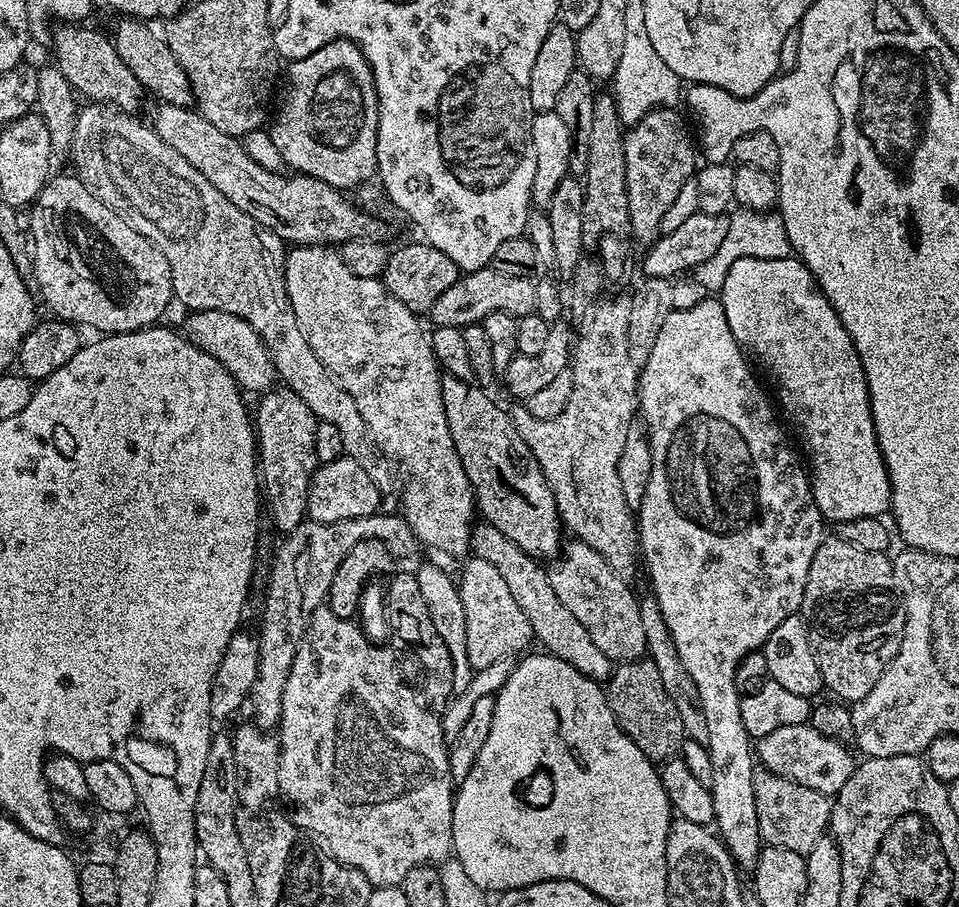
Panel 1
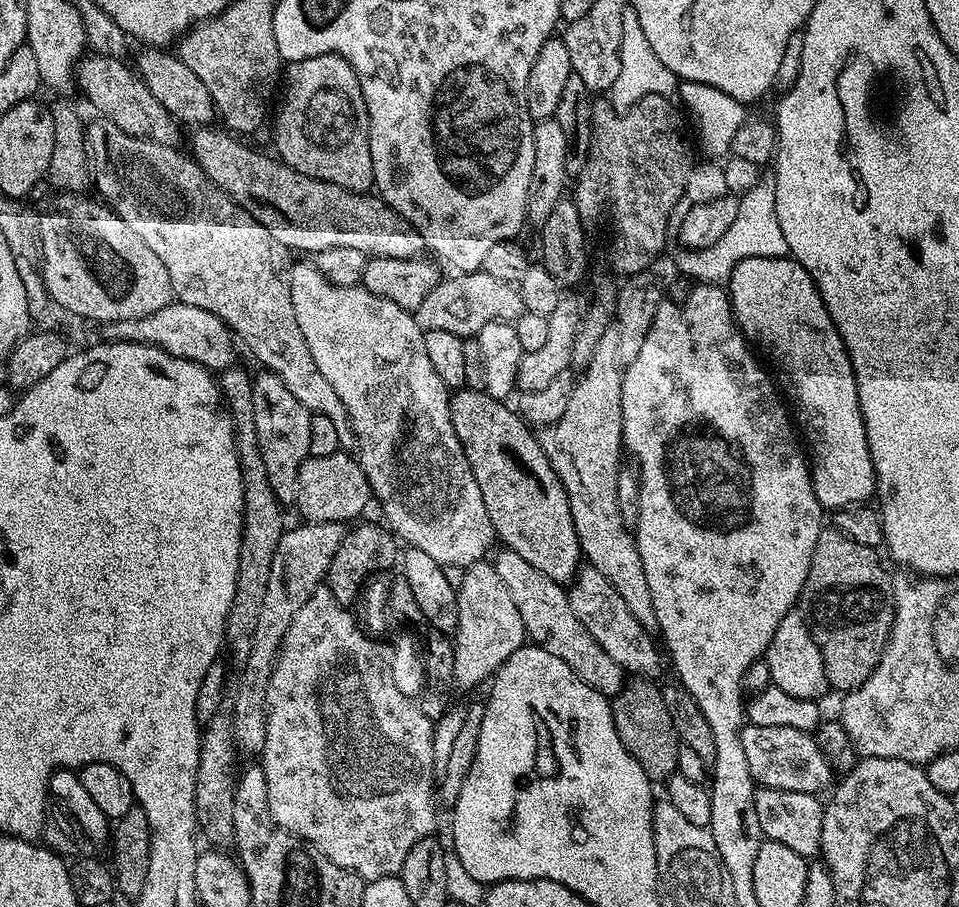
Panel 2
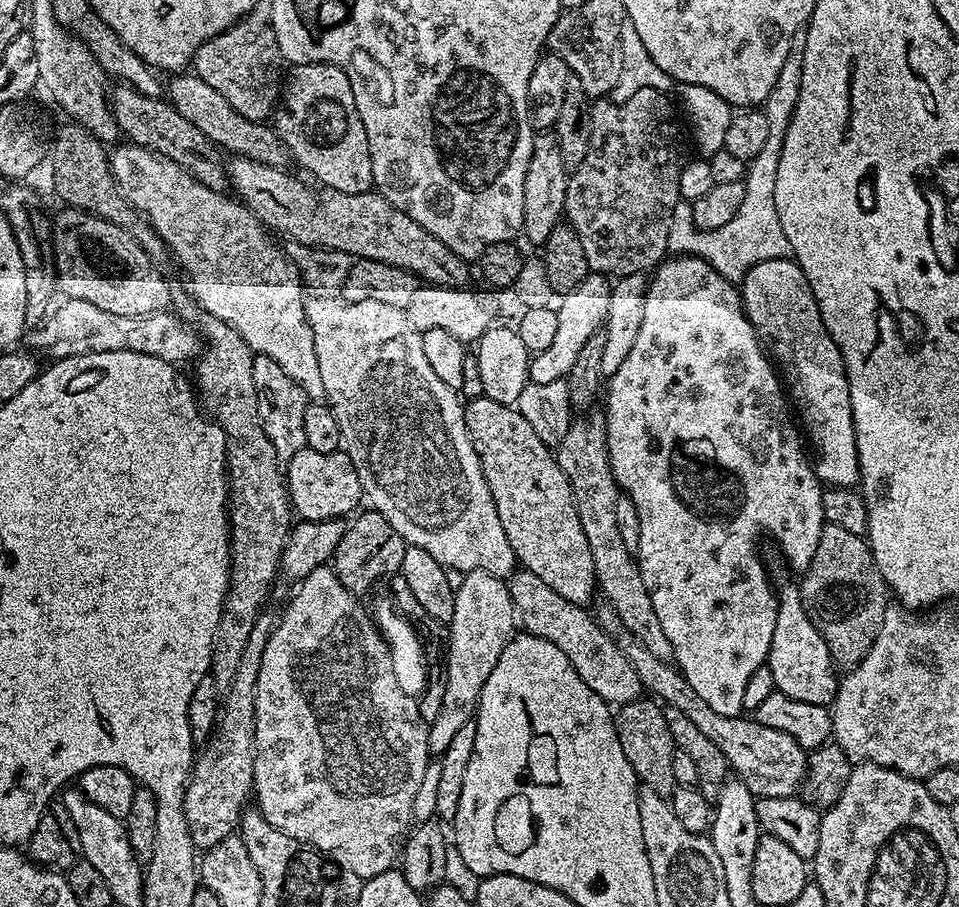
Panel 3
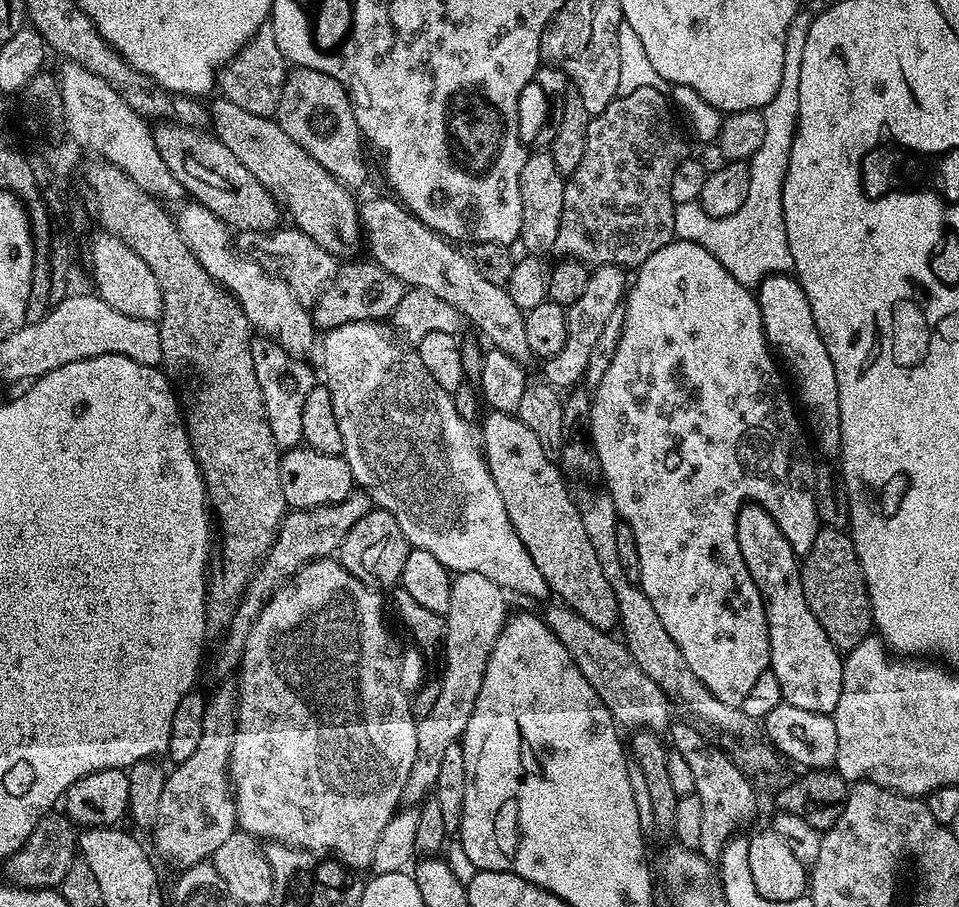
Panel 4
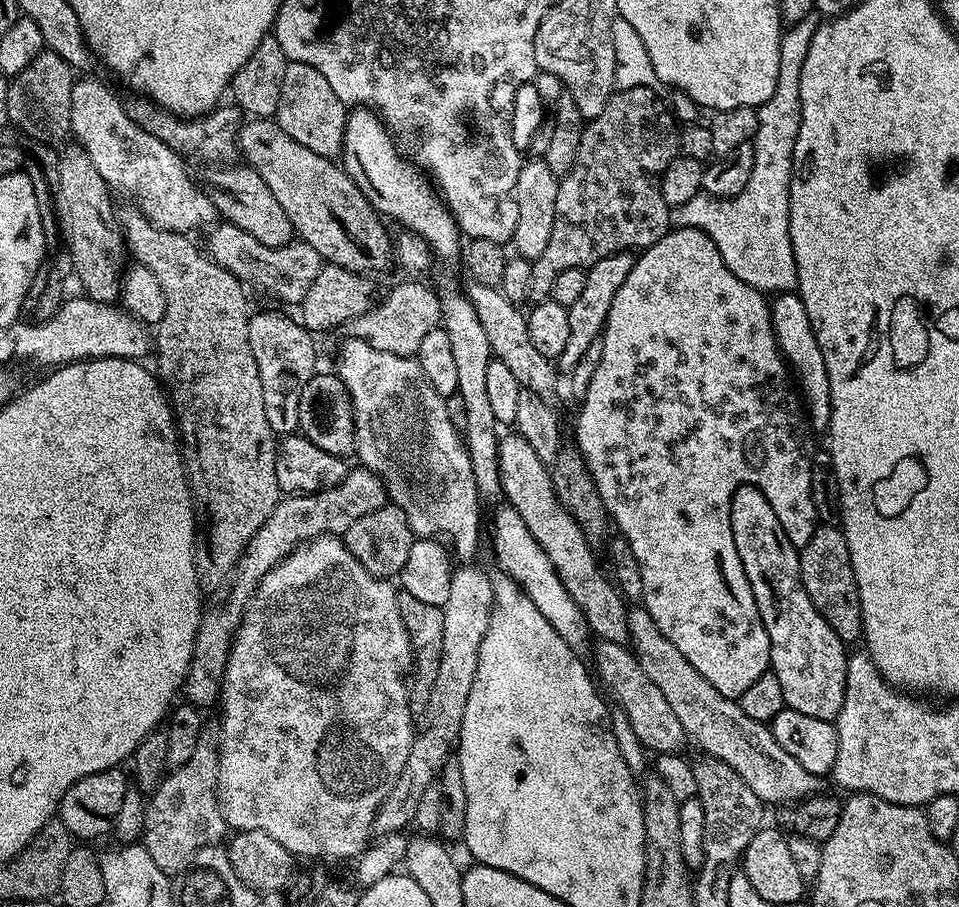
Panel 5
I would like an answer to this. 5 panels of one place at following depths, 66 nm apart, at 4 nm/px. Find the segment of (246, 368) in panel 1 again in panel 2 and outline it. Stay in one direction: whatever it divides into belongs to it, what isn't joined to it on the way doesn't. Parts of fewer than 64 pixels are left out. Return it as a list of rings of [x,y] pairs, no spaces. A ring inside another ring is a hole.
[[[179,302],[162,306],[162,310],[146,314],[146,318],[103,325],[102,332],[108,335],[105,337],[109,341],[124,340],[127,344],[153,344],[155,348],[166,350],[178,358],[186,358],[209,370],[233,367],[235,360],[232,359],[236,356],[236,348],[238,349],[232,329],[225,320],[218,318],[218,314],[210,314],[210,310]]]

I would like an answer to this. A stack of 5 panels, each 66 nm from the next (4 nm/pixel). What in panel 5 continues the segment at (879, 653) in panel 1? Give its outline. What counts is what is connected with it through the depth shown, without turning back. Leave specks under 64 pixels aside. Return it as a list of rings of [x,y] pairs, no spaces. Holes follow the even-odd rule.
[[[820,524],[810,534],[810,542],[799,549],[800,577],[810,602],[830,622],[830,630],[845,642],[859,641],[864,631],[862,606],[858,598],[858,586],[854,582],[854,570],[850,566],[850,546],[846,546],[843,527],[835,524]]]

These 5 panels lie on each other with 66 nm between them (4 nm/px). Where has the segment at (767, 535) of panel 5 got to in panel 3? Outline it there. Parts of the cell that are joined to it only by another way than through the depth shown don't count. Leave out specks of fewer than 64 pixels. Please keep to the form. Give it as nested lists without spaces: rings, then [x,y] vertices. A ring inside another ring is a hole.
[[[795,579],[784,580],[778,584],[774,638],[770,642],[766,666],[770,674],[774,674],[776,691],[790,698],[798,698],[798,702],[828,706],[836,699],[838,669],[830,658],[830,650],[826,650],[826,642],[822,642],[822,634],[818,634],[814,622],[806,618],[806,610],[800,597],[800,585]]]

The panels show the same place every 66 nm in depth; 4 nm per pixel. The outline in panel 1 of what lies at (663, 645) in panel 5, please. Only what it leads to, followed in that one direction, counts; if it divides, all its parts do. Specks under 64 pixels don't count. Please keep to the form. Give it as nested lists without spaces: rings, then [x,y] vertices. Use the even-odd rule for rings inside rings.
[[[601,299],[599,302],[591,305],[592,313],[588,316],[588,321],[584,324],[584,329],[578,332],[574,340],[574,351],[571,358],[572,377],[574,378],[574,390],[570,390],[570,402],[566,402],[566,410],[562,410],[562,414],[558,414],[558,418],[534,418],[534,414],[528,412],[527,407],[523,403],[513,403],[510,408],[510,415],[514,426],[518,430],[518,434],[522,434],[522,442],[532,452],[532,457],[538,462],[538,466],[542,470],[542,474],[548,480],[550,490],[556,499],[556,509],[560,511],[560,519],[563,527],[568,528],[577,539],[580,539],[590,545],[594,550],[598,550],[598,554],[602,554],[602,558],[606,558],[606,562],[610,562],[610,566],[614,566],[614,570],[618,575],[625,578],[631,577],[631,572],[635,570],[636,564],[638,568],[638,520],[634,515],[634,510],[630,506],[626,506],[626,498],[622,495],[622,481],[618,478],[618,460],[622,455],[622,446],[626,446],[626,434],[630,430],[630,426],[634,422],[634,417],[638,412],[638,370],[634,366],[634,362],[630,362],[630,342],[628,341],[628,331],[630,330],[630,303],[624,300],[608,300]]]

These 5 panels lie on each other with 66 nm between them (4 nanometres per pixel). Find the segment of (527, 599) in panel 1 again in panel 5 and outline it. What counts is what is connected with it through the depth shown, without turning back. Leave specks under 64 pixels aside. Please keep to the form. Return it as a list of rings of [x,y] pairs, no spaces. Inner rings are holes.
[[[599,641],[596,646],[594,662],[592,661],[595,675],[603,689],[610,692],[614,700],[612,702],[623,710],[626,718],[630,718],[630,726],[634,726],[634,734],[638,734],[645,749],[652,754],[679,753],[684,740],[686,741],[682,722],[678,722],[674,710],[670,710],[662,690],[658,690],[658,686],[654,686],[650,678],[646,678],[636,653],[625,644]]]

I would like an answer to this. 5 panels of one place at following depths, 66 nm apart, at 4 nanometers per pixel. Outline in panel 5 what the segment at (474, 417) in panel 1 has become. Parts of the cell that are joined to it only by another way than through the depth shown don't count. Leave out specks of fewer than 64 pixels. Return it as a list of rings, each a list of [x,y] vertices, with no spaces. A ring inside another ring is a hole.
[[[511,434],[499,441],[498,466],[500,481],[504,491],[503,499],[526,522],[526,530],[534,534],[538,546],[546,550],[558,578],[562,578],[562,586],[566,586],[566,594],[578,602],[578,610],[588,623],[588,631],[599,641],[608,643],[629,643],[628,609],[620,589],[600,570],[595,556],[592,554],[590,542],[586,538],[576,520],[563,508],[555,494],[551,482],[552,473],[549,465],[543,464],[534,454],[530,442],[518,434]]]

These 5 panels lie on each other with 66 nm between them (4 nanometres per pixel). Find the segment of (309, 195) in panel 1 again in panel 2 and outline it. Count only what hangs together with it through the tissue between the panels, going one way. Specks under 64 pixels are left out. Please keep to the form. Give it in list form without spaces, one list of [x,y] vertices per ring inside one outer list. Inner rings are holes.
[[[196,126],[191,129],[192,159],[208,175],[210,182],[218,185],[239,208],[262,222],[262,226],[266,226],[266,230],[293,253],[319,254],[346,246],[362,250],[362,254],[369,258],[425,255],[422,234],[418,234],[411,222],[402,218],[379,195],[351,192],[342,186],[310,178],[279,158],[247,148],[239,135],[217,128]]]

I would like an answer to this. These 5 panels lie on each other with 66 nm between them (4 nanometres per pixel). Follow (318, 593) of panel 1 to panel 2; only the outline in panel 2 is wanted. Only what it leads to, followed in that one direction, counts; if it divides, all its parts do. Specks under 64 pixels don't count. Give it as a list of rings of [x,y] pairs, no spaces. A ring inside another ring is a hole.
[[[300,522],[297,528],[289,527],[282,534],[270,565],[270,580],[266,596],[258,615],[258,624],[250,642],[249,656],[242,661],[244,673],[238,680],[237,705],[234,714],[236,746],[241,753],[259,753],[266,742],[266,718],[268,717],[268,683],[280,657],[280,643],[286,630],[294,622],[294,614],[306,606],[316,588],[325,583],[328,567],[344,538],[342,524],[313,524]]]

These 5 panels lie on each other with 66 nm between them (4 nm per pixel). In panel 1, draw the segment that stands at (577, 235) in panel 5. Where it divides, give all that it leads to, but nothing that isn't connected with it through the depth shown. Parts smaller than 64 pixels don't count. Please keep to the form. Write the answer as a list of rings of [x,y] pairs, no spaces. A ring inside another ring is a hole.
[[[656,108],[629,127],[624,137],[626,158],[627,206],[630,210],[633,239],[651,245],[662,234],[662,218],[677,201],[698,168],[698,150],[687,122],[677,109]]]

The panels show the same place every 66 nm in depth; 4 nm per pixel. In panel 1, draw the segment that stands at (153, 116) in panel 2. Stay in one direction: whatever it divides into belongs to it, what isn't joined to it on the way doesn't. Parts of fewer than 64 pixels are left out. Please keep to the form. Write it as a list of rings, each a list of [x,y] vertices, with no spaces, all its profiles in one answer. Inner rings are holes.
[[[64,24],[57,27],[60,28],[57,32],[55,29],[52,40],[56,46],[55,67],[60,68],[62,74],[66,74],[66,82],[70,82],[70,86],[83,99],[85,96],[85,101],[110,104],[129,114],[139,113],[139,108],[146,101],[144,87],[140,85],[138,78],[134,78],[130,66],[126,66],[126,62],[118,58],[118,50],[111,39],[92,28],[84,27],[88,26]]]

